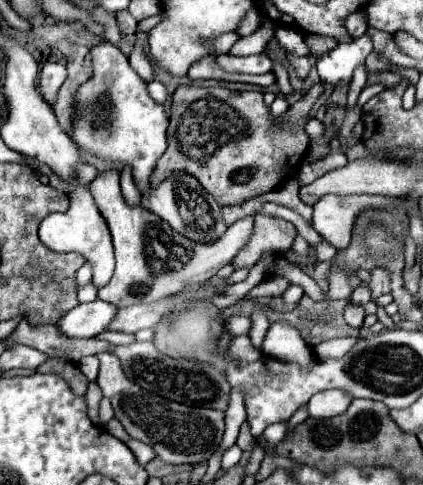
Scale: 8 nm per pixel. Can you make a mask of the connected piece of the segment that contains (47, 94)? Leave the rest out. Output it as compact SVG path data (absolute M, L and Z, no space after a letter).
M49 62L43 66L41 70L41 78L39 78L39 92L43 92L43 98L53 104L57 98L57 90L59 86L65 82L67 78L67 68L59 62Z

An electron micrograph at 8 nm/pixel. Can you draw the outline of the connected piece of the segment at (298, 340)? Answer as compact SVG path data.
M273 322L265 336L263 354L283 362L295 362L303 370L311 370L313 354L309 344L301 338L301 332L287 322Z

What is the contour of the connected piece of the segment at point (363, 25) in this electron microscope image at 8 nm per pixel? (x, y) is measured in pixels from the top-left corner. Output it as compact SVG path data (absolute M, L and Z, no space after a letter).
M363 10L351 12L351 14L345 18L345 28L347 28L347 32L349 32L353 38L363 36L363 34L367 32L367 20L365 20Z

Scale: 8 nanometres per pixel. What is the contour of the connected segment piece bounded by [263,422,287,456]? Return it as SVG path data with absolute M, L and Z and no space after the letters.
M277 422L277 424L271 424L271 426L267 426L267 430L263 432L263 436L267 438L267 448L265 448L266 453L272 456L275 455L275 444L277 444L279 440L283 440L283 436L285 436L285 430L287 430L287 422Z

